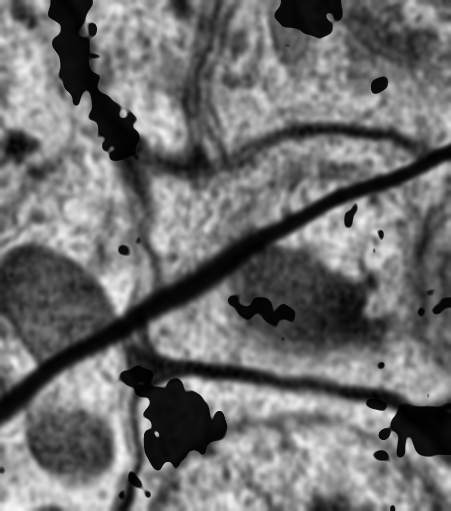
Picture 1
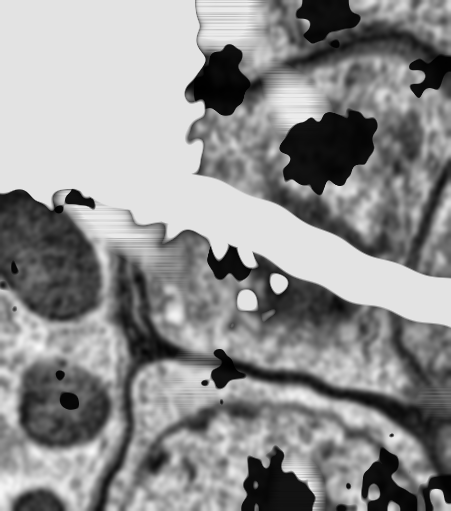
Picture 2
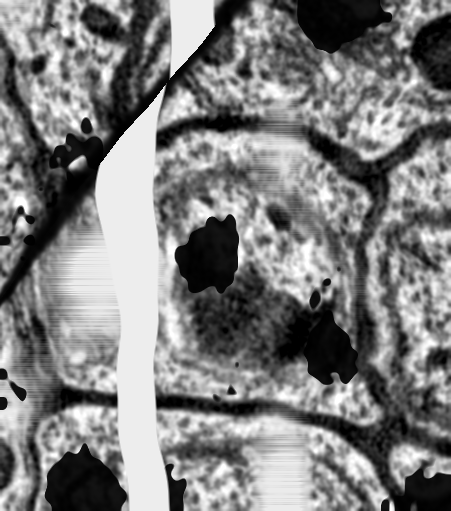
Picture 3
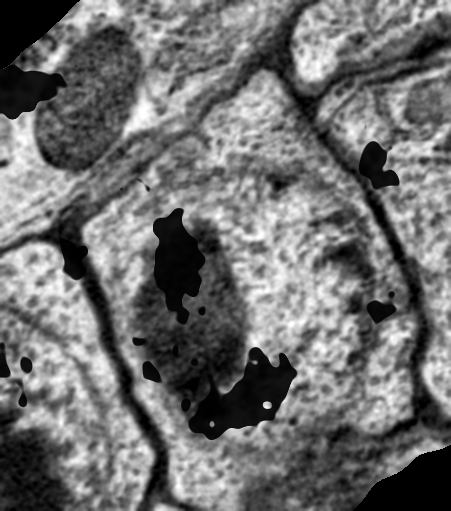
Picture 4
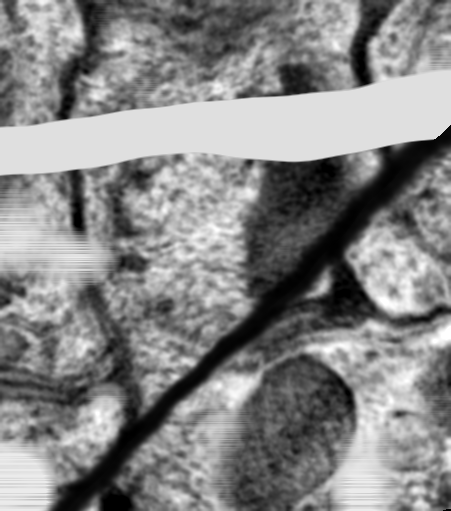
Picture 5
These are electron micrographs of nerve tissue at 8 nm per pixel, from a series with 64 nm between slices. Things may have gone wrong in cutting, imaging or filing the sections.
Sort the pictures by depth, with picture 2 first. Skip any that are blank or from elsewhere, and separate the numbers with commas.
2, 3, 1, 5, 4

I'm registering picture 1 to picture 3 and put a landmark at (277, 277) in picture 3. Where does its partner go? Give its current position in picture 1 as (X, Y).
(324, 251)

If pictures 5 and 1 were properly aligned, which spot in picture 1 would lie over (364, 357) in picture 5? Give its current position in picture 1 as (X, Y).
(105, 370)

